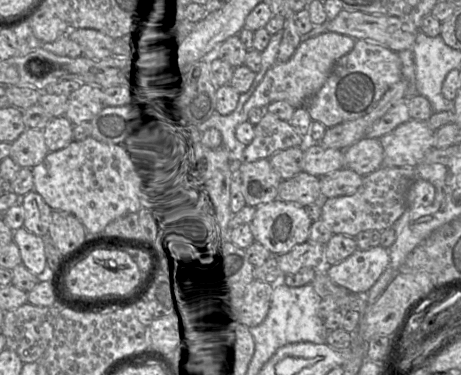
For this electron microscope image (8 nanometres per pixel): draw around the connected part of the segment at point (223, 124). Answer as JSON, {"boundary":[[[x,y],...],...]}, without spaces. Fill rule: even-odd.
{"boundary":[[[235,109],[229,115],[220,115],[214,113],[206,125],[201,125],[202,131],[208,128],[214,128],[221,133],[223,146],[230,152],[230,162],[238,161],[242,163],[242,154],[246,145],[239,143],[235,137],[235,130],[237,126],[242,123],[242,110]]]}

